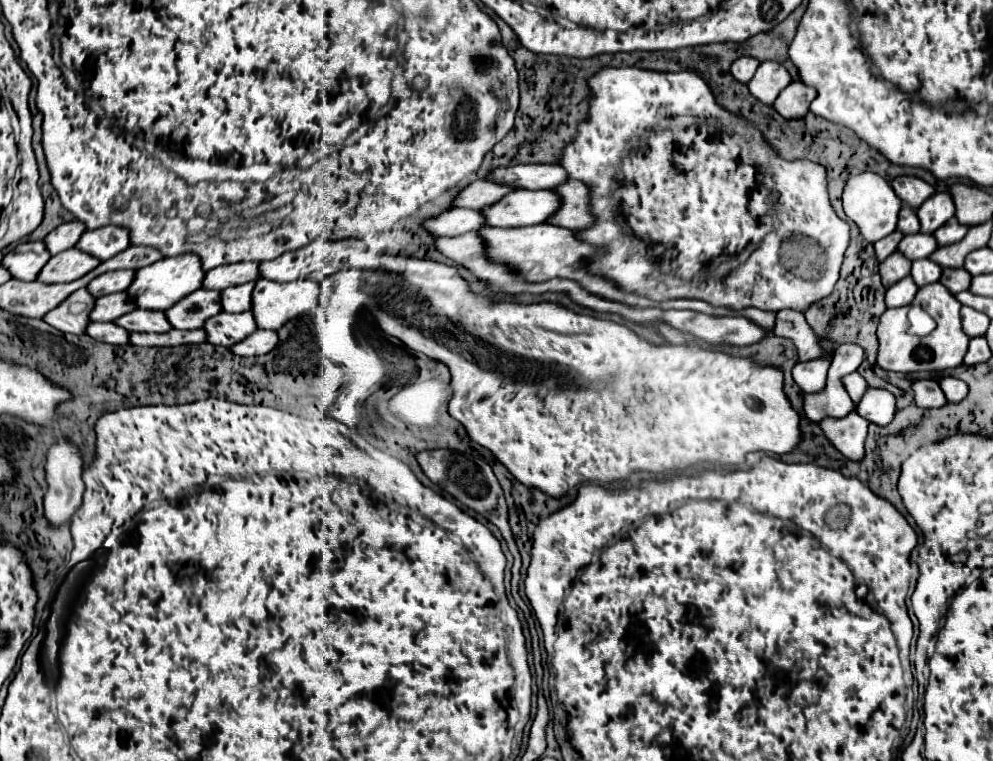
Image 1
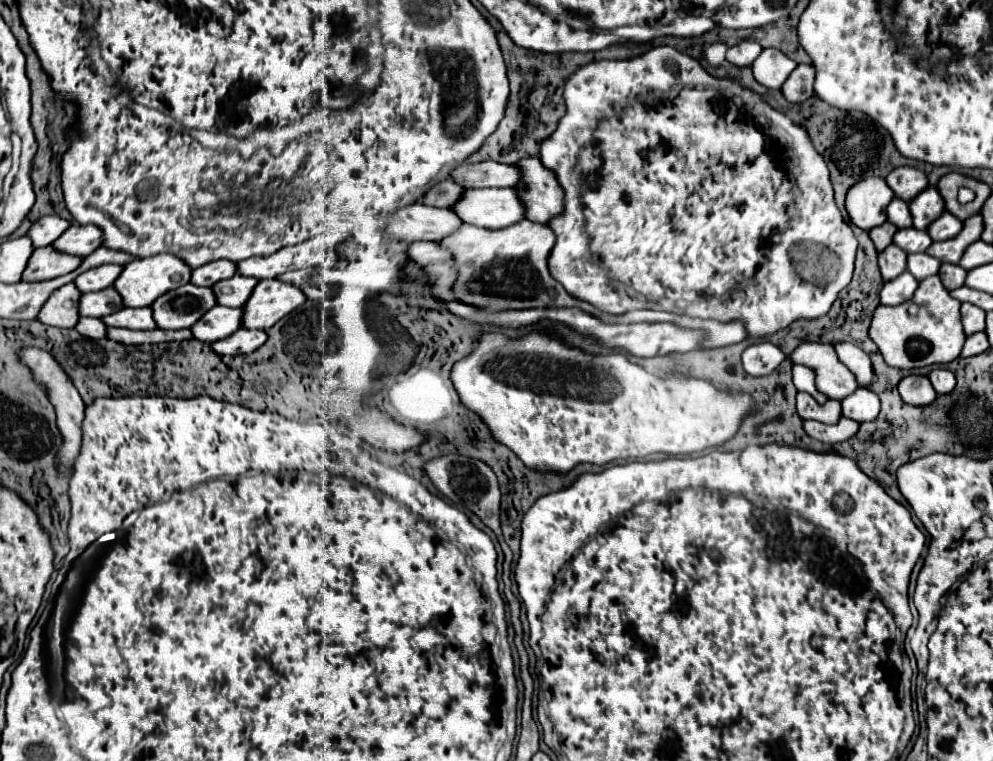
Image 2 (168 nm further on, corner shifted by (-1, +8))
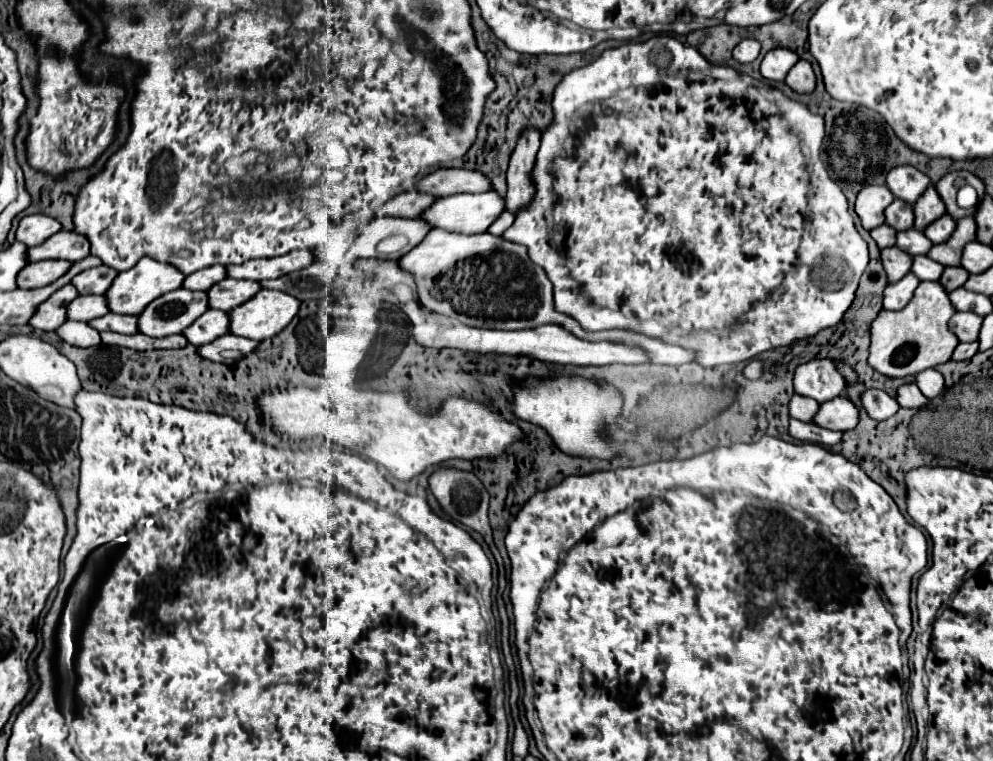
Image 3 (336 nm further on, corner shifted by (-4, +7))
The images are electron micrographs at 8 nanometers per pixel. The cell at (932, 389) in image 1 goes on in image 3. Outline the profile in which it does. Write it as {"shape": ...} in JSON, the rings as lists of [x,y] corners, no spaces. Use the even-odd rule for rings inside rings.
{"shape":[[[916,383],[902,385],[902,387],[898,389],[896,401],[898,401],[900,407],[914,407],[914,409],[922,409],[922,407],[928,405],[928,397],[918,389]]]}

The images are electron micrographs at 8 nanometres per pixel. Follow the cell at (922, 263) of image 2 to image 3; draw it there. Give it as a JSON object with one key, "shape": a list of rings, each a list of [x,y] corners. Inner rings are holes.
{"shape":[[[916,255],[914,257],[914,265],[912,265],[912,273],[920,279],[920,281],[938,281],[940,275],[944,271],[944,265],[932,261],[928,255]]]}

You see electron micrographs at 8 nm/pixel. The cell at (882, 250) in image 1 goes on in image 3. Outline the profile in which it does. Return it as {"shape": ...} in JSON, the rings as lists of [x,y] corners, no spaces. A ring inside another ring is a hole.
{"shape":[[[880,225],[880,227],[872,229],[870,235],[872,235],[872,239],[878,243],[880,249],[896,245],[896,229],[892,229],[890,225]]]}

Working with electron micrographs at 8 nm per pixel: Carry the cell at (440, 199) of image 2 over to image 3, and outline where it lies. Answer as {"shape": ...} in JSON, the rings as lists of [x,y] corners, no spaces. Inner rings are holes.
{"shape":[[[408,191],[400,193],[390,203],[380,207],[380,213],[390,215],[390,217],[420,217],[438,197],[430,193],[420,193],[420,191]]]}

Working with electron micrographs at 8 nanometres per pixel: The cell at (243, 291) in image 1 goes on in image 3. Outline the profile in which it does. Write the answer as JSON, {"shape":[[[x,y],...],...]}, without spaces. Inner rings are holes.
{"shape":[[[226,277],[208,289],[210,307],[220,311],[232,311],[234,307],[252,299],[260,289],[262,287],[258,281],[242,281],[242,279]]]}

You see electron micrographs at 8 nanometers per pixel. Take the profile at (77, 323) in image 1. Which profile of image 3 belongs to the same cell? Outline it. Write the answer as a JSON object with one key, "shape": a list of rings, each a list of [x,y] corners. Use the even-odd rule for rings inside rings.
{"shape":[[[72,283],[64,285],[46,303],[42,303],[42,307],[38,307],[34,317],[30,319],[30,325],[42,331],[56,331],[62,323],[66,323],[66,307],[74,297],[78,297],[76,287]]]}

